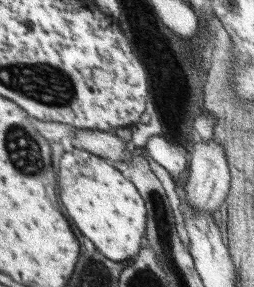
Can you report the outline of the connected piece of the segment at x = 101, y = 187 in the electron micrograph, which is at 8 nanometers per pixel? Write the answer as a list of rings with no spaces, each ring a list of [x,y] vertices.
[[[72,147],[70,152],[64,152],[60,162],[60,196],[62,204],[66,204],[66,216],[74,220],[74,226],[86,236],[94,248],[112,262],[126,262],[126,258],[134,256],[140,248],[140,240],[144,236],[144,222],[148,222],[148,214],[144,214],[144,204],[134,190],[130,179],[126,180],[116,168],[108,166],[102,158],[82,149]]]

